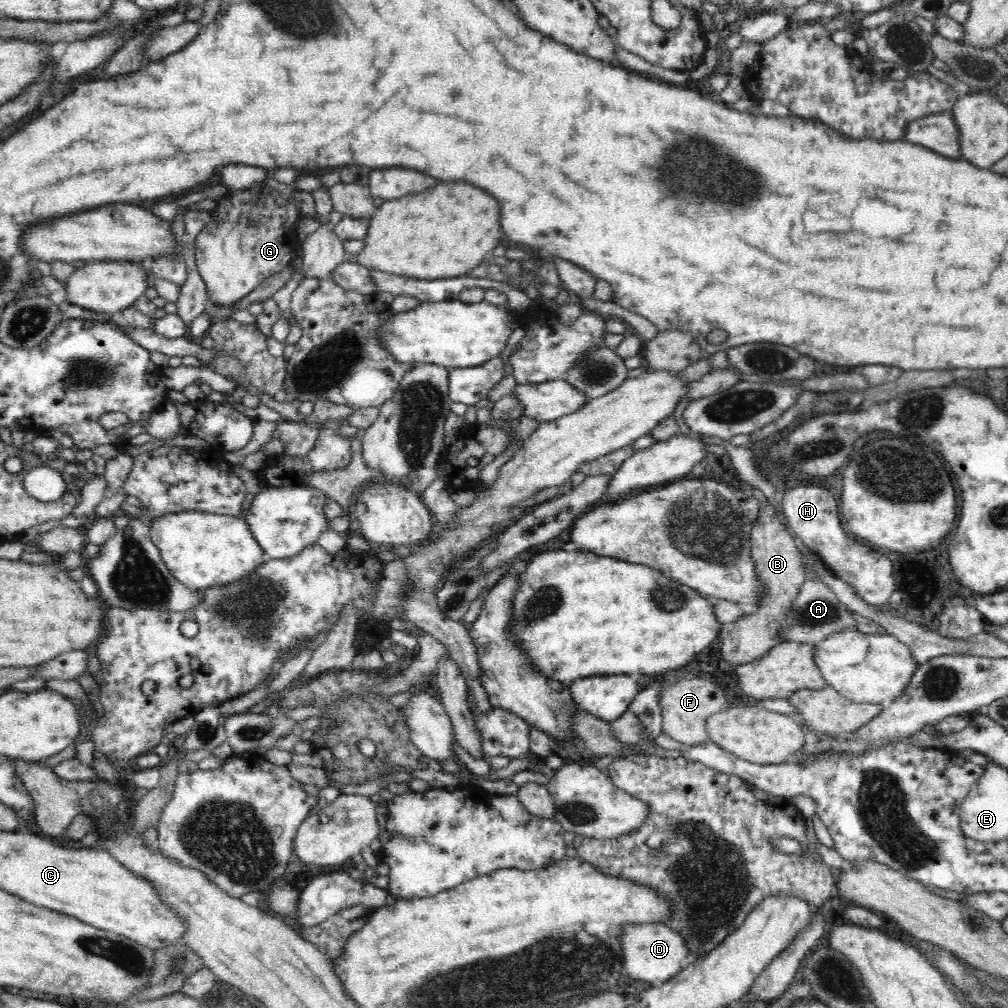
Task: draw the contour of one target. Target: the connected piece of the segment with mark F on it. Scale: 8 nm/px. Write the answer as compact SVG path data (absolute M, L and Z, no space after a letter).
M683 673L683 677L678 677L676 682L662 689L658 698L663 716L663 732L681 742L683 746L694 746L710 741L706 719L711 714L721 713L730 707L724 692L716 684L712 684L708 678L704 678L704 674Z

